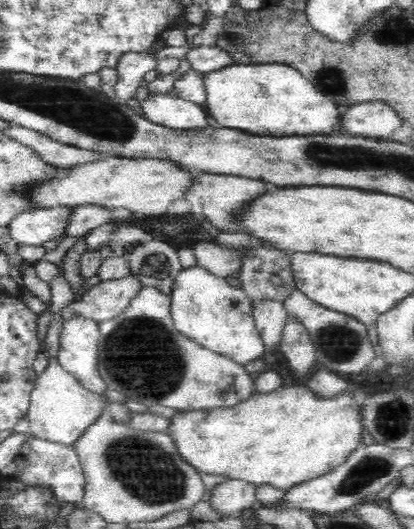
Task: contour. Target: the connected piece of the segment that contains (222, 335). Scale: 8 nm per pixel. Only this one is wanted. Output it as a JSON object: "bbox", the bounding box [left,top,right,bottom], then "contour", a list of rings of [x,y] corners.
{"bbox":[171,265,266,365],"contour":[[[198,265],[182,269],[171,294],[171,317],[175,327],[204,348],[246,365],[264,356],[266,346],[252,316],[252,300],[242,288],[232,287]]]}

